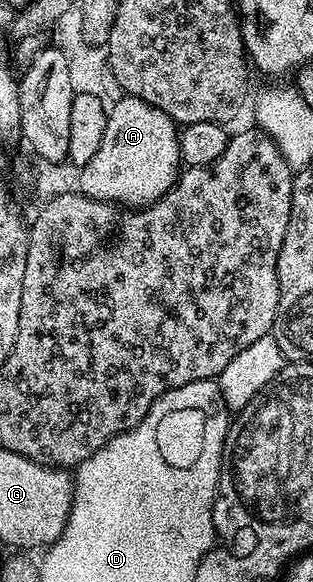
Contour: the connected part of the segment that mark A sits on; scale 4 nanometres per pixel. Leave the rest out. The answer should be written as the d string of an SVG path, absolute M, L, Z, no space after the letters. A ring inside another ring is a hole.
M123 94L109 105L104 138L100 138L100 150L96 150L96 155L81 165L79 172L82 173L78 176L77 187L83 196L100 200L103 204L123 204L121 207L126 210L137 210L156 203L177 182L183 167L179 135L179 125L168 114L164 114L164 110L156 110L156 106L140 98Z

